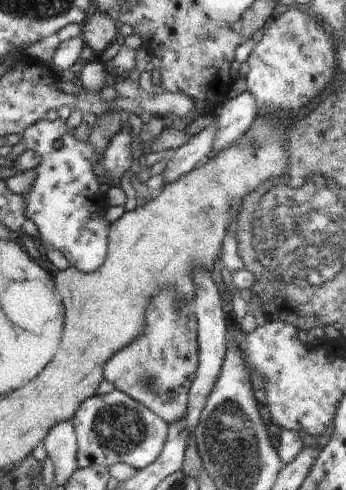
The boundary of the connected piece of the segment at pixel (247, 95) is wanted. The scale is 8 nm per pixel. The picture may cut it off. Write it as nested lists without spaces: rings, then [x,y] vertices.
[[[243,92],[236,97],[227,98],[217,108],[217,133],[211,153],[207,155],[206,160],[213,159],[221,151],[229,149],[235,141],[239,141],[239,137],[243,137],[247,129],[251,129],[257,114],[258,109],[251,92]]]

